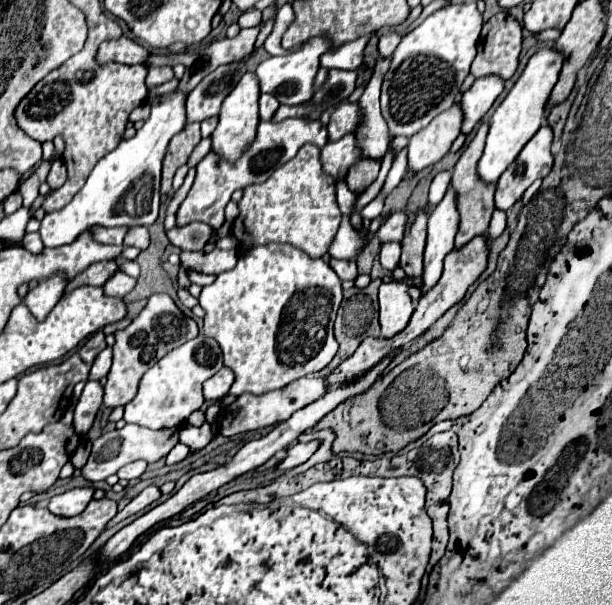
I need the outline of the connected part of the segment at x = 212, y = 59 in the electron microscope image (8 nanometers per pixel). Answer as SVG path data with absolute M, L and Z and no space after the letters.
M259 26L243 28L235 38L223 38L223 40L211 42L201 50L179 54L181 56L179 64L185 66L185 74L179 80L179 86L175 90L189 94L197 86L197 82L203 80L215 68L241 60L243 56L253 52L257 32L259 32Z

